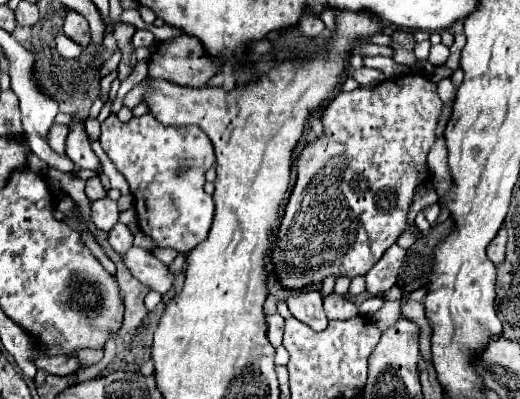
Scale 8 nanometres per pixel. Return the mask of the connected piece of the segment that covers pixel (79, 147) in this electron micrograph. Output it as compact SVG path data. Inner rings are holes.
M75 118L75 124L71 126L69 136L67 136L67 156L75 162L77 168L87 168L87 170L95 170L95 172L99 172L99 168L101 168L99 158L95 156L95 152L89 146L89 140L87 140L87 134L83 128L83 120L79 120L79 118Z

